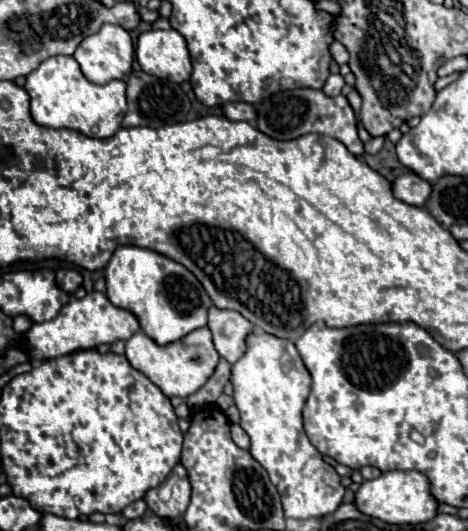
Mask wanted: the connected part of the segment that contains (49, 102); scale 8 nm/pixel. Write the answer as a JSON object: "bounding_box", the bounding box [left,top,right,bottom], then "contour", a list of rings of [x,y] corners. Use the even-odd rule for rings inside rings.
{"bounding_box":[24,56,126,138],"contour":[[[52,56],[52,58],[44,60],[34,72],[30,72],[26,76],[24,90],[30,96],[32,120],[46,128],[70,128],[70,130],[78,130],[90,138],[110,138],[118,132],[118,128],[122,126],[122,118],[126,114],[126,94],[124,94],[126,84],[122,80],[112,80],[102,86],[88,82],[82,76],[80,66],[72,56]]]}

